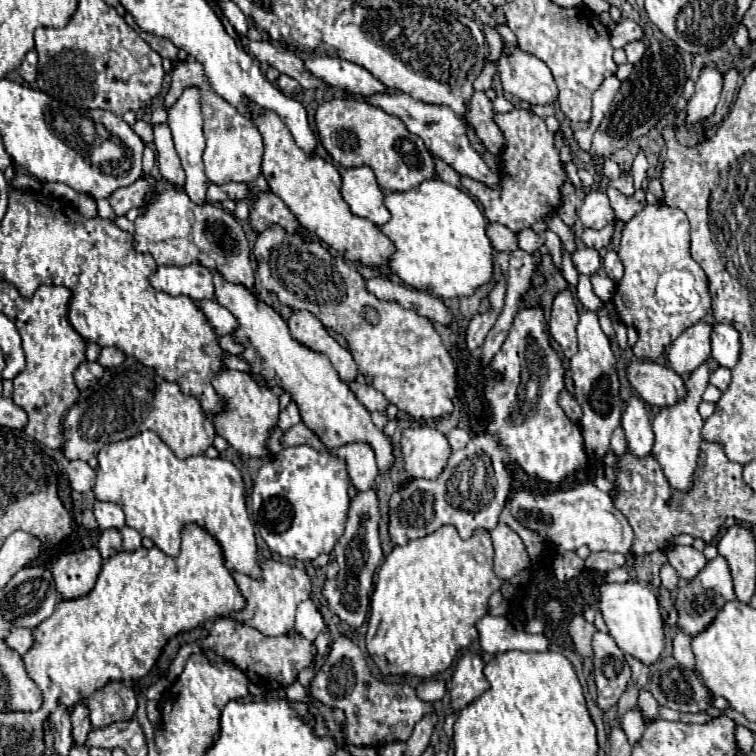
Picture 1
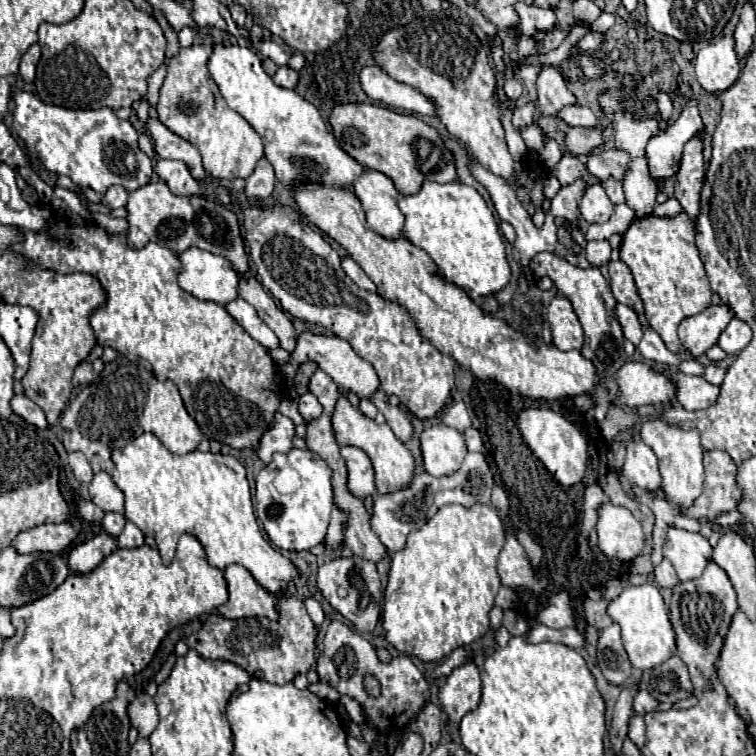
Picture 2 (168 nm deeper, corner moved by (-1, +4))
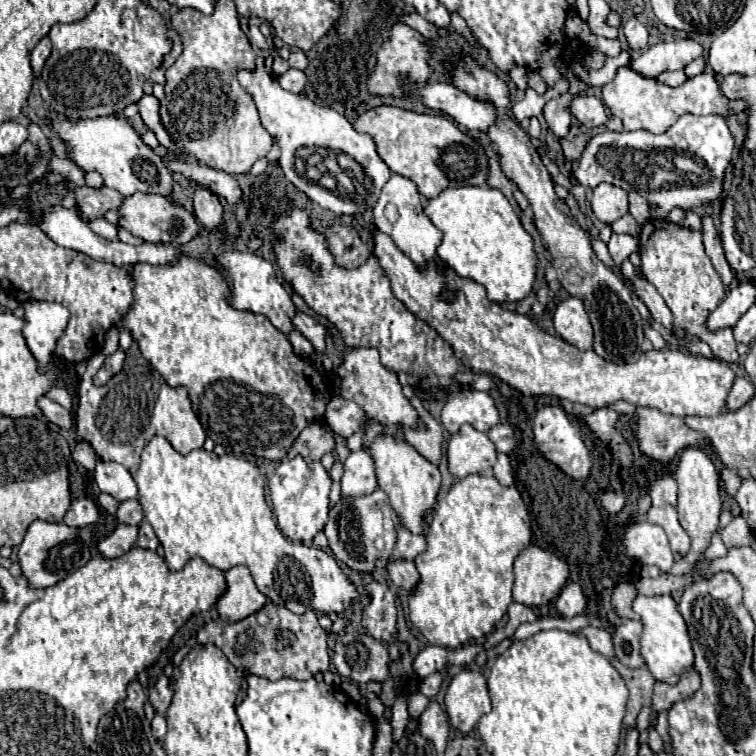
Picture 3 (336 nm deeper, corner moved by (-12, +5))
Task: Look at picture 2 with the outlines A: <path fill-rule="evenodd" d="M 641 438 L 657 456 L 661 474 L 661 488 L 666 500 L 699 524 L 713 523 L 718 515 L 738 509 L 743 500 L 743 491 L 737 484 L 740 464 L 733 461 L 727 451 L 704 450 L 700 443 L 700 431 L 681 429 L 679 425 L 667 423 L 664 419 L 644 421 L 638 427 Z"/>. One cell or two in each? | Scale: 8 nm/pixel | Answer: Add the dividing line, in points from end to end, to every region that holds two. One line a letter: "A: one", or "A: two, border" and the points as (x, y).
A: two, border (704, 450), (701, 458), (704, 479), (700, 494), (690, 505), (681, 509)

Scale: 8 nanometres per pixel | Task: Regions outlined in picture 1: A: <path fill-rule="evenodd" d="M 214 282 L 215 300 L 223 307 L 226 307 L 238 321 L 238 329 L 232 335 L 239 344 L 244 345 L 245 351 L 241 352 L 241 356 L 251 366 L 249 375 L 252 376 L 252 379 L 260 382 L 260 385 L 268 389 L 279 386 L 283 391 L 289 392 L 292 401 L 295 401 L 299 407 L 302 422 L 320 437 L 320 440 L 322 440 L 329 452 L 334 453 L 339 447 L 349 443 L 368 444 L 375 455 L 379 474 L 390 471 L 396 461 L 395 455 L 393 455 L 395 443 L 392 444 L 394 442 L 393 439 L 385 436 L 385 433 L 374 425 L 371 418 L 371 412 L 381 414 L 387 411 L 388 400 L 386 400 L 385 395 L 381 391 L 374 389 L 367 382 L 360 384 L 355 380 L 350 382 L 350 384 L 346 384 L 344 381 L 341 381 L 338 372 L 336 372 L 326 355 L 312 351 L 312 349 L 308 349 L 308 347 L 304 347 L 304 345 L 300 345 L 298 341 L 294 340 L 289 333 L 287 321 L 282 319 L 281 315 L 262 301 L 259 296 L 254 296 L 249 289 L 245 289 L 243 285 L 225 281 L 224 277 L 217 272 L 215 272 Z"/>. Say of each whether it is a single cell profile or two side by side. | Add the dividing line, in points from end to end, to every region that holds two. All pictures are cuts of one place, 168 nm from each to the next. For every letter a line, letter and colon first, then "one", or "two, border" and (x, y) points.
A: two, border (349, 384), (349, 389), (370, 412)

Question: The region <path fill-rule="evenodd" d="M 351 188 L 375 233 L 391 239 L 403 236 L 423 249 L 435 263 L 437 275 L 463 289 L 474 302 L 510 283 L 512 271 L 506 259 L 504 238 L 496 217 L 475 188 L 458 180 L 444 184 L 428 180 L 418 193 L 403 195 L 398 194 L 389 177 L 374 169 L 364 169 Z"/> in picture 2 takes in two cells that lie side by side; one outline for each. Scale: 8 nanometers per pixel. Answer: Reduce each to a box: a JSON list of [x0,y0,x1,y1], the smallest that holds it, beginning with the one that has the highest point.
[[351,169,405,239],[397,180,512,302]]

